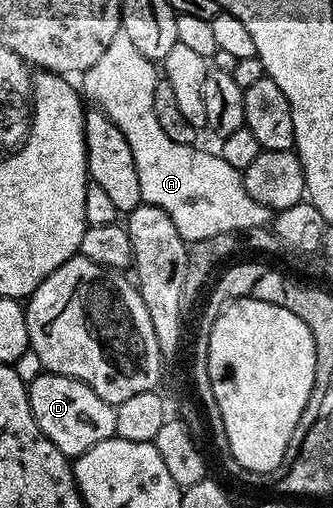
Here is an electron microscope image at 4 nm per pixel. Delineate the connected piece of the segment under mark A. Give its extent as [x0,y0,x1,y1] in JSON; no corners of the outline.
[80,33,272,244]

